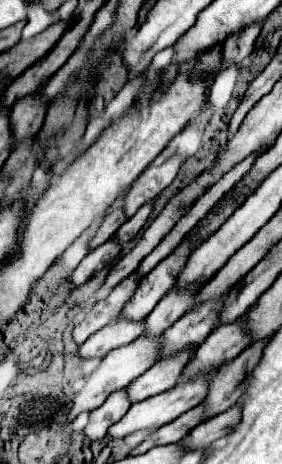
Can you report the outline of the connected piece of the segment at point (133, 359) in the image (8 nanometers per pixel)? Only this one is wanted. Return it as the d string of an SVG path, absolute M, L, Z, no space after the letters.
M140 335L132 343L120 347L120 349L110 351L102 359L100 367L88 377L86 385L76 393L74 403L72 403L70 411L68 411L68 421L72 421L82 411L92 411L92 409L100 407L112 391L118 391L118 389L128 387L136 377L140 377L144 371L148 371L152 367L152 363L156 363L158 353L160 353L160 337L148 337L148 335Z

